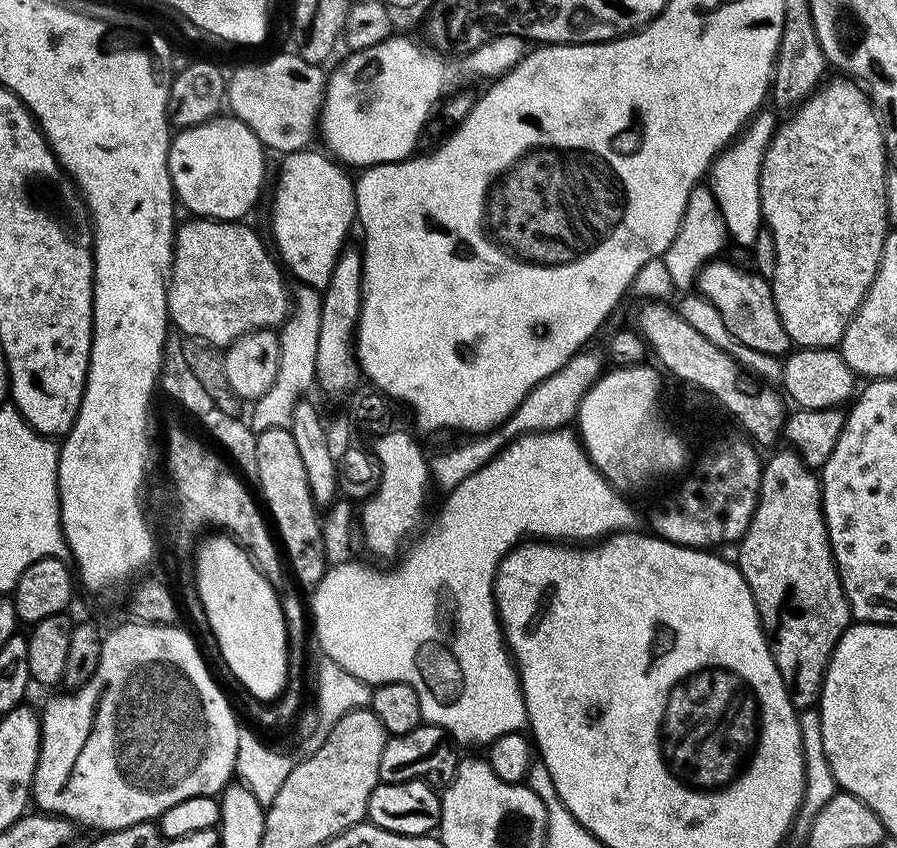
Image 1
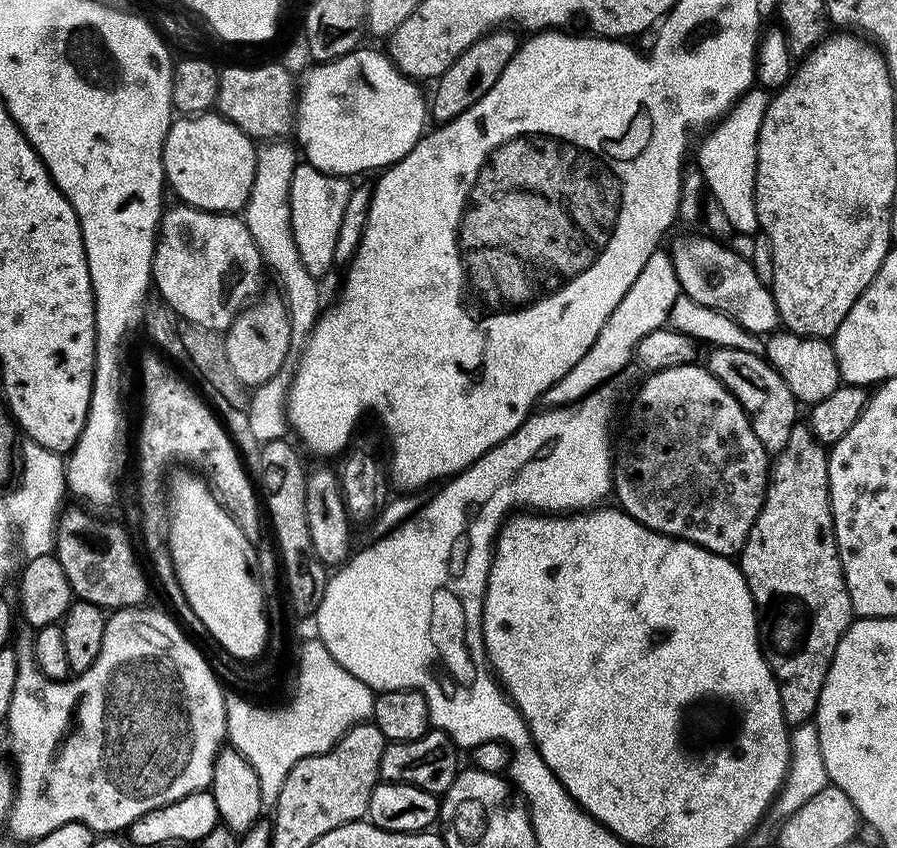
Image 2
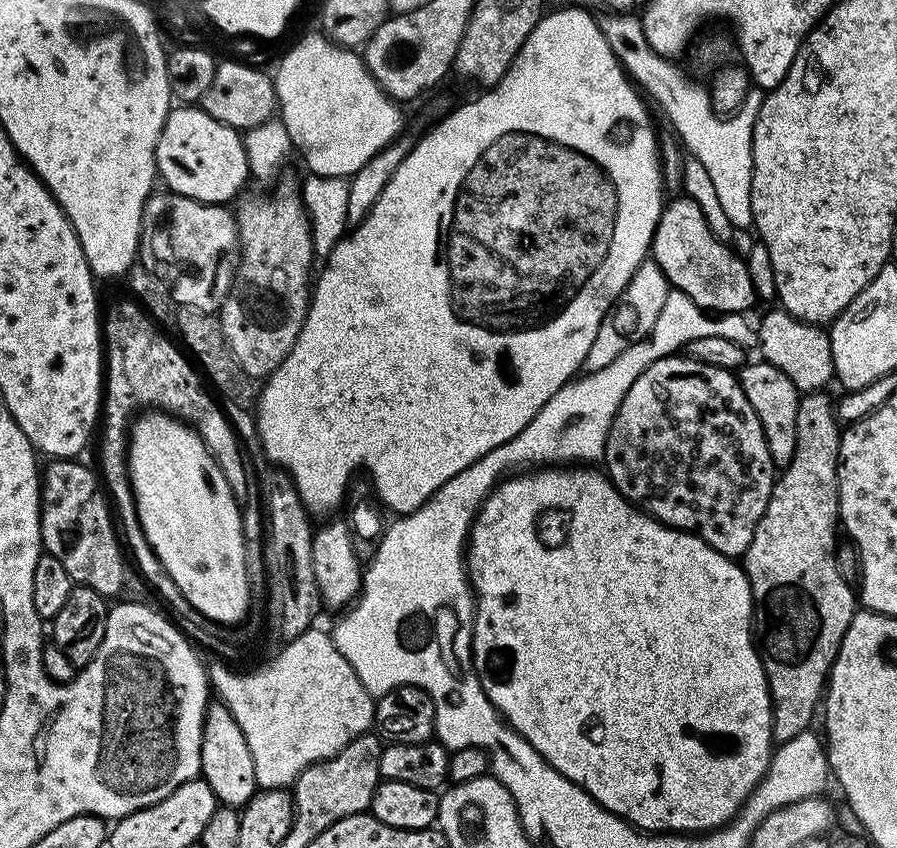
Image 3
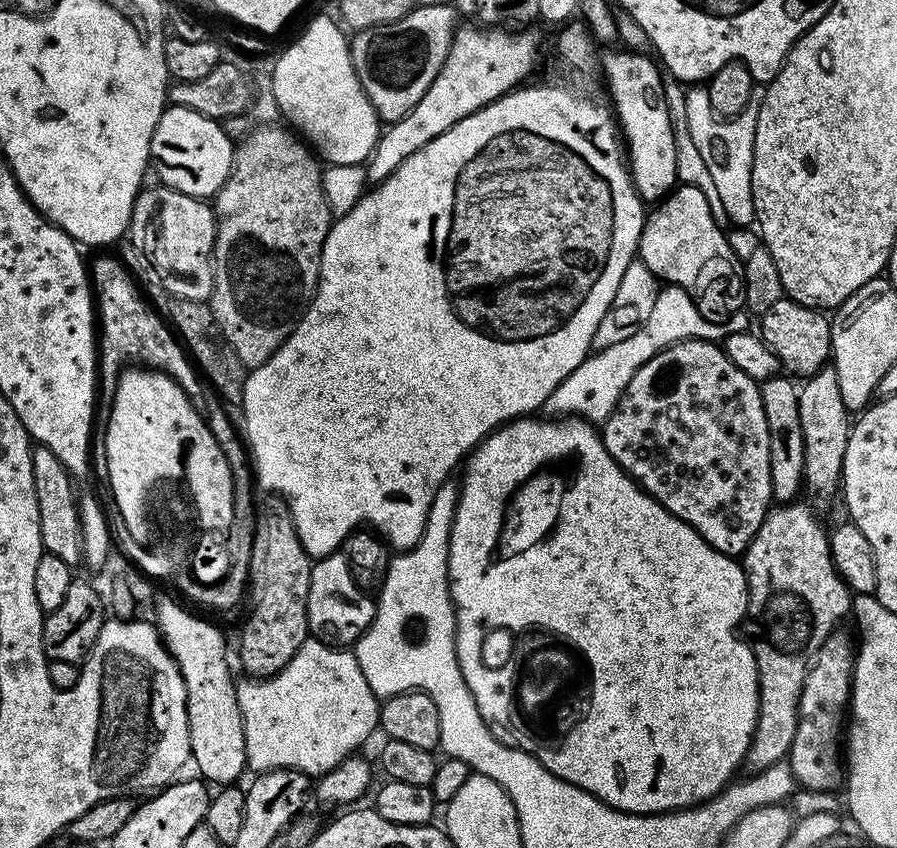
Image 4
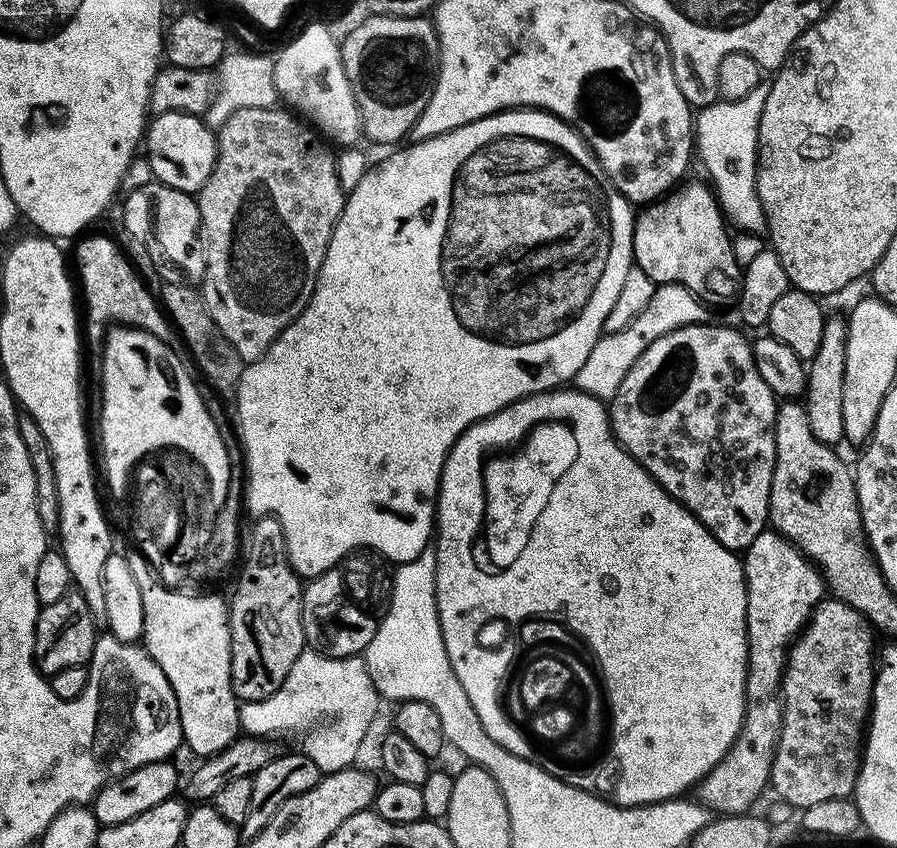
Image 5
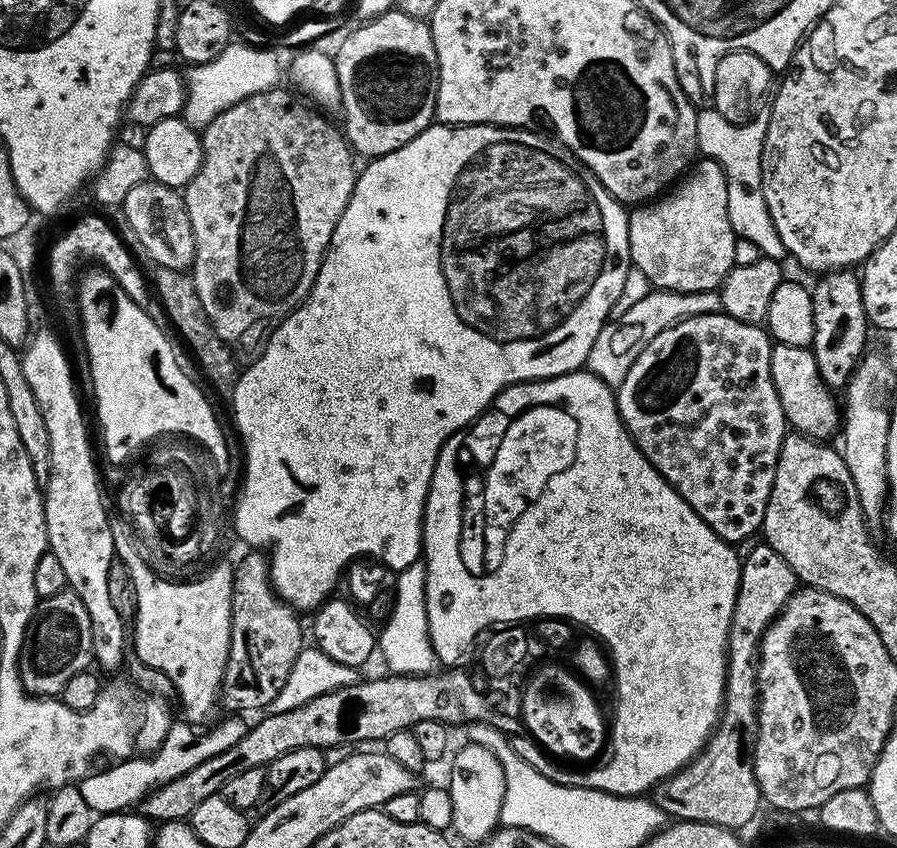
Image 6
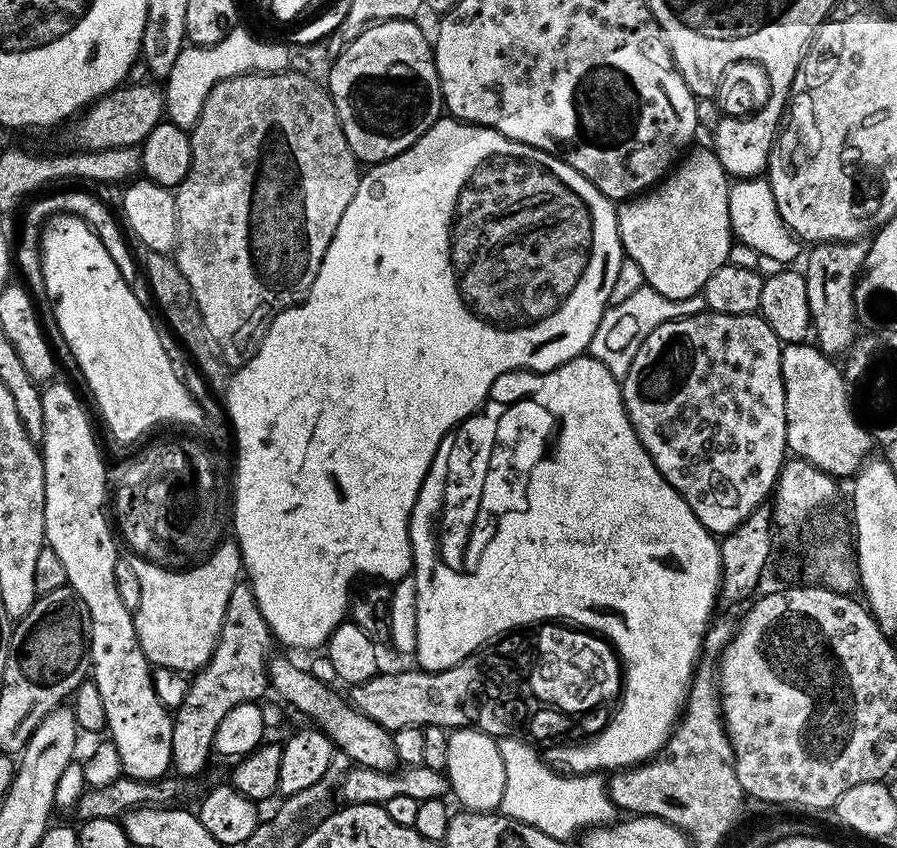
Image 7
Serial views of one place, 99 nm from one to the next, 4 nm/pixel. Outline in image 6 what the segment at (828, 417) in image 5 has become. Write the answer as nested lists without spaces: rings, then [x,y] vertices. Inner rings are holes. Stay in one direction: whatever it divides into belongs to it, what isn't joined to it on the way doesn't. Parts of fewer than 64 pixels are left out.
[[[837,268],[834,272],[823,273],[815,285],[811,285],[810,291],[814,302],[814,338],[812,339],[812,353],[818,362],[818,374],[822,374],[822,382],[833,390],[847,389],[850,378],[854,374],[856,365],[860,363],[861,356],[865,355],[864,343],[868,340],[870,325],[868,315],[864,309],[864,299],[860,289],[861,277],[855,276],[855,271],[847,268]]]

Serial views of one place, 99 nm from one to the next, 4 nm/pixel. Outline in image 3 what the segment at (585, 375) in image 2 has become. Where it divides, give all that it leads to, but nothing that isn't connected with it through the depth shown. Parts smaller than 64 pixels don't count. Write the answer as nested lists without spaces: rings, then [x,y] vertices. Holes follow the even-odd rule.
[[[645,258],[634,270],[630,282],[622,290],[622,294],[613,302],[611,310],[602,318],[602,326],[598,326],[598,335],[595,336],[590,351],[584,359],[584,372],[597,372],[602,366],[610,366],[622,350],[634,346],[642,338],[646,338],[654,330],[654,322],[658,322],[658,314],[662,314],[662,306],[666,306],[666,298],[670,285],[666,274],[662,274],[662,266],[651,258]]]

